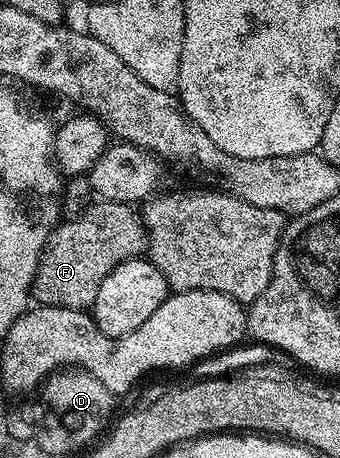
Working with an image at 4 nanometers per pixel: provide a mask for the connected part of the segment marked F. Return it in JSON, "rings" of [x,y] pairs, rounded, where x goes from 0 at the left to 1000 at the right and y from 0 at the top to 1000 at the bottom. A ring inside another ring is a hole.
{"rings":[[[285,439],[265,448],[226,478],[191,478],[144,511],[121,555],[109,594],[97,607],[94,651],[124,670],[194,670],[224,679],[271,672],[279,648],[291,648],[291,622],[315,614],[315,596],[338,590],[353,574],[400,566],[429,546],[432,515],[412,467],[403,469],[376,443]]]}

